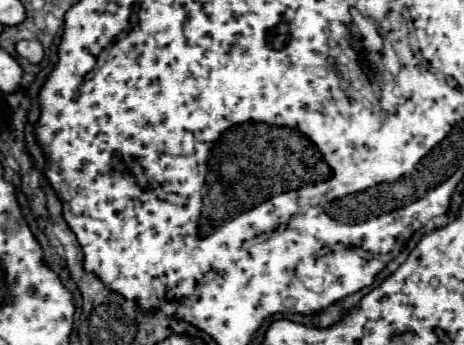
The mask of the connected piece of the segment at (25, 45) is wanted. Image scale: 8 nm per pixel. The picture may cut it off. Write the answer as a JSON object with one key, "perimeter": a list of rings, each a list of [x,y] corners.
{"perimeter":[[[22,39],[22,41],[18,41],[16,51],[18,51],[20,57],[28,59],[30,63],[38,63],[42,59],[42,55],[44,55],[42,45],[40,45],[38,39]]]}

